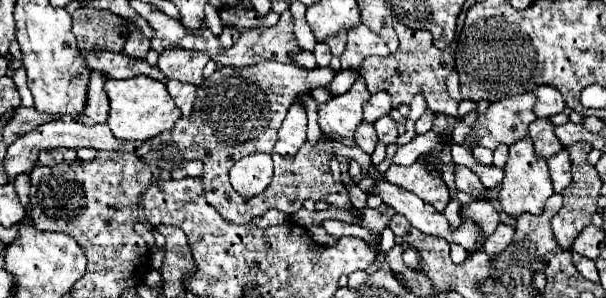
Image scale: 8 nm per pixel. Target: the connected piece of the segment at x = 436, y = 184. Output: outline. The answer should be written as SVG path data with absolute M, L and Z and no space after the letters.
M419 162L411 166L391 164L389 170L383 174L383 180L417 194L421 200L429 202L439 212L443 212L449 202L449 192L443 180L431 176L429 170Z

